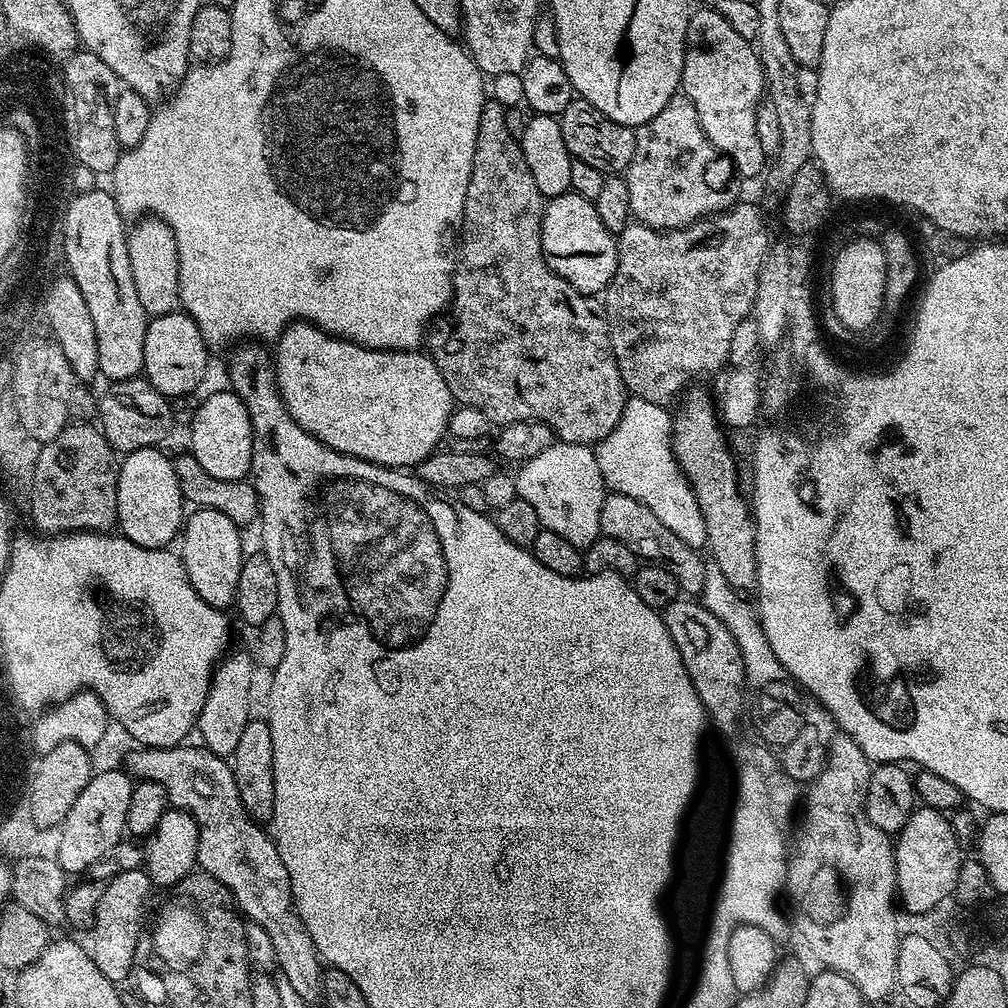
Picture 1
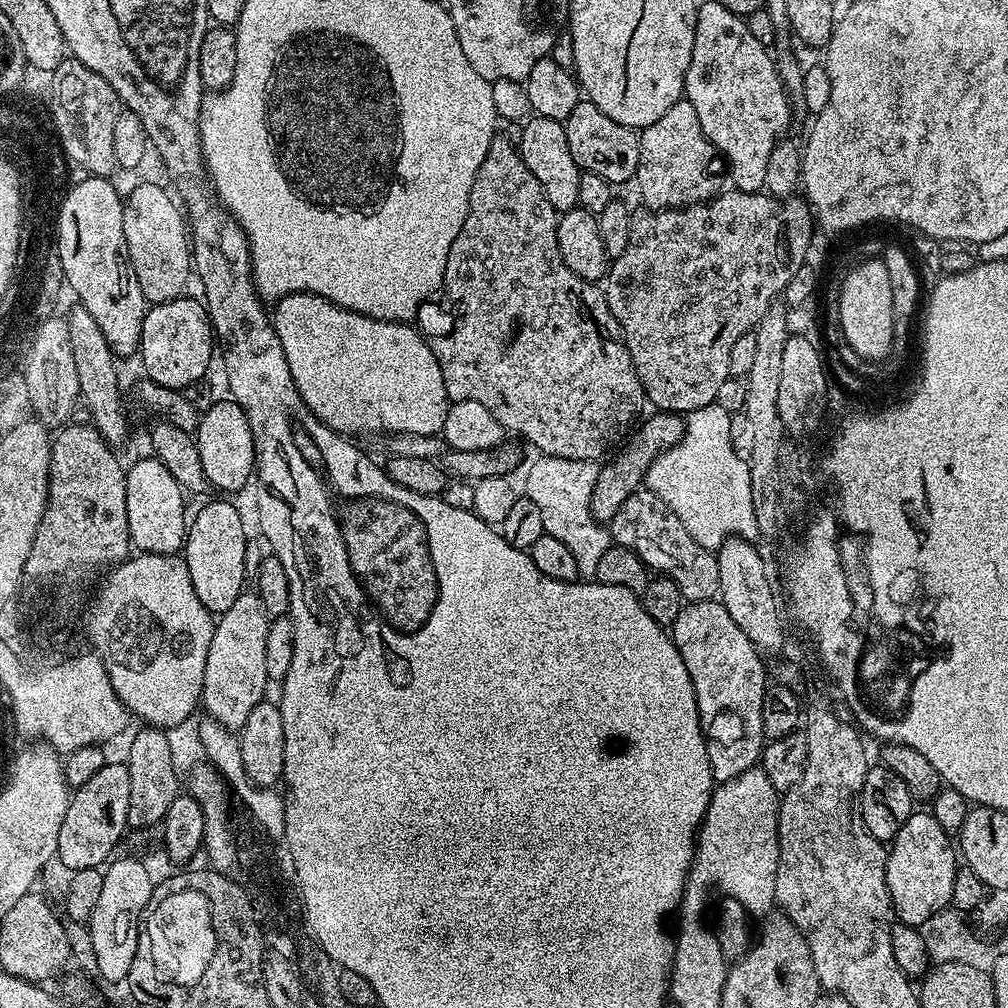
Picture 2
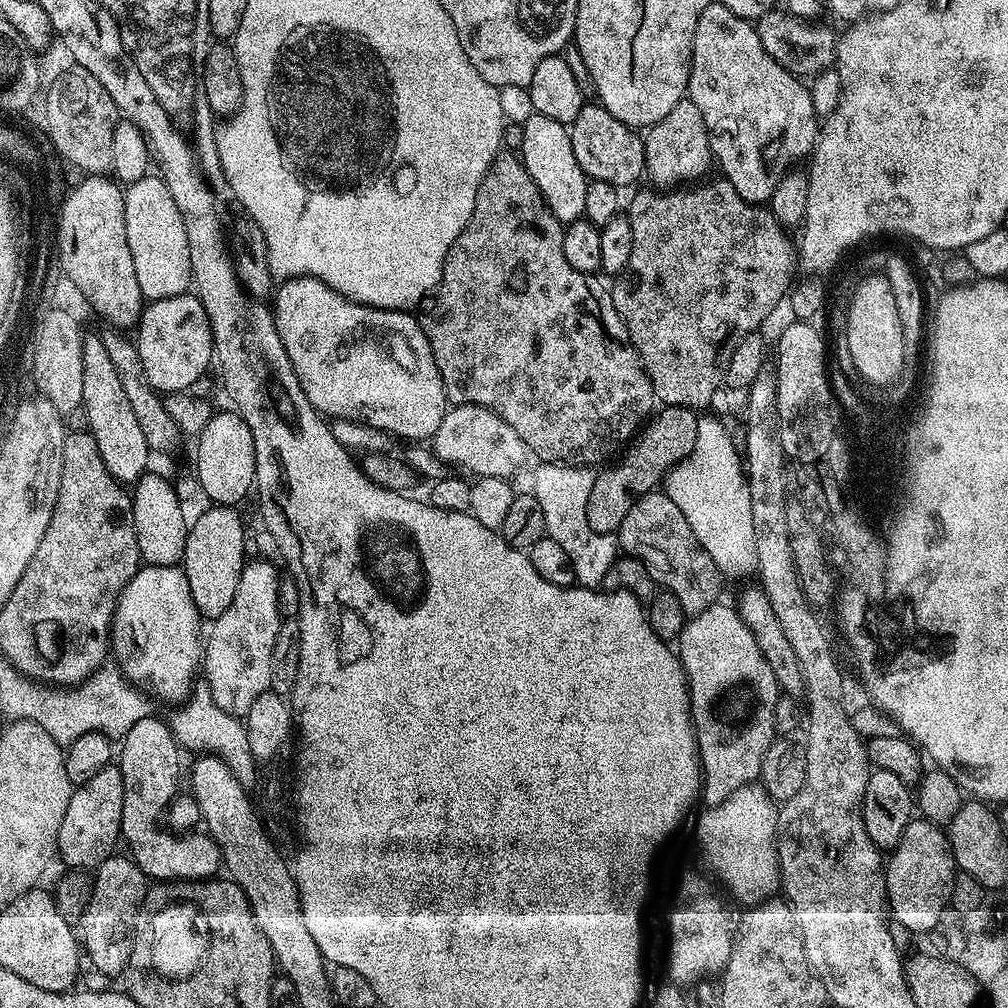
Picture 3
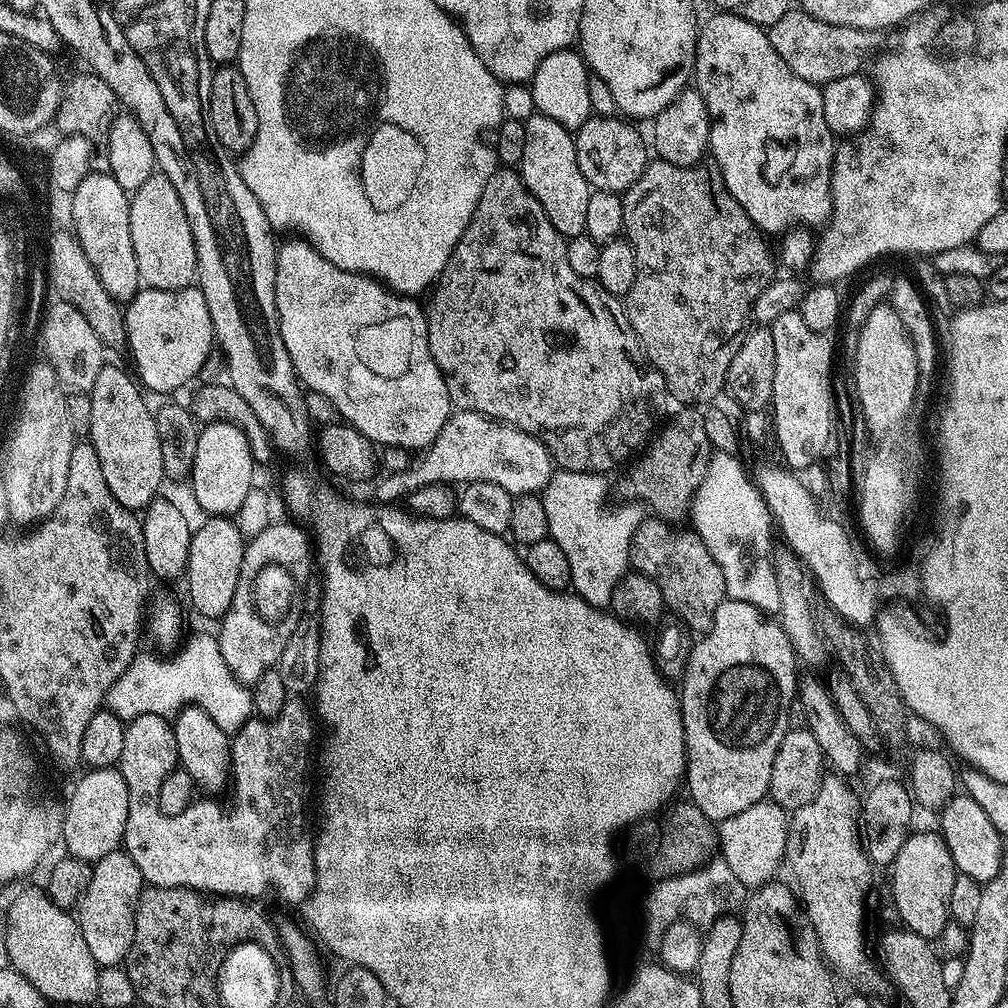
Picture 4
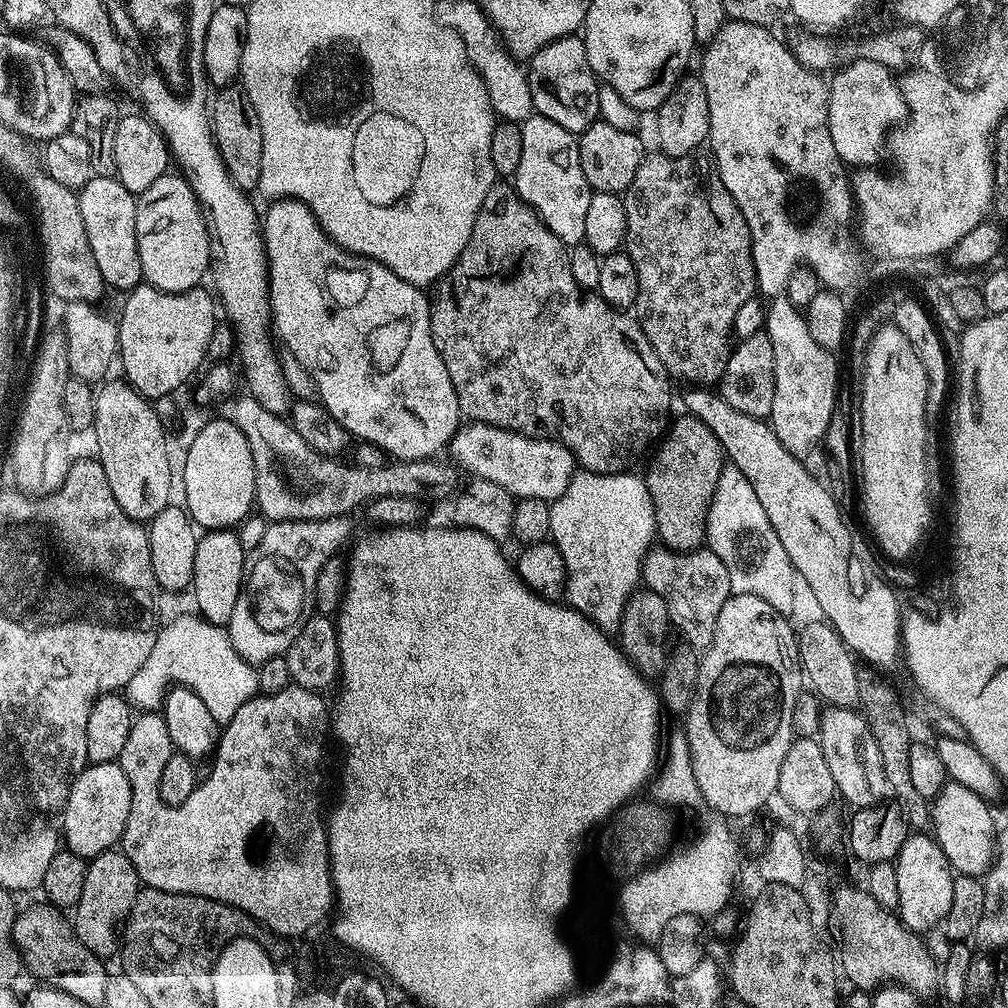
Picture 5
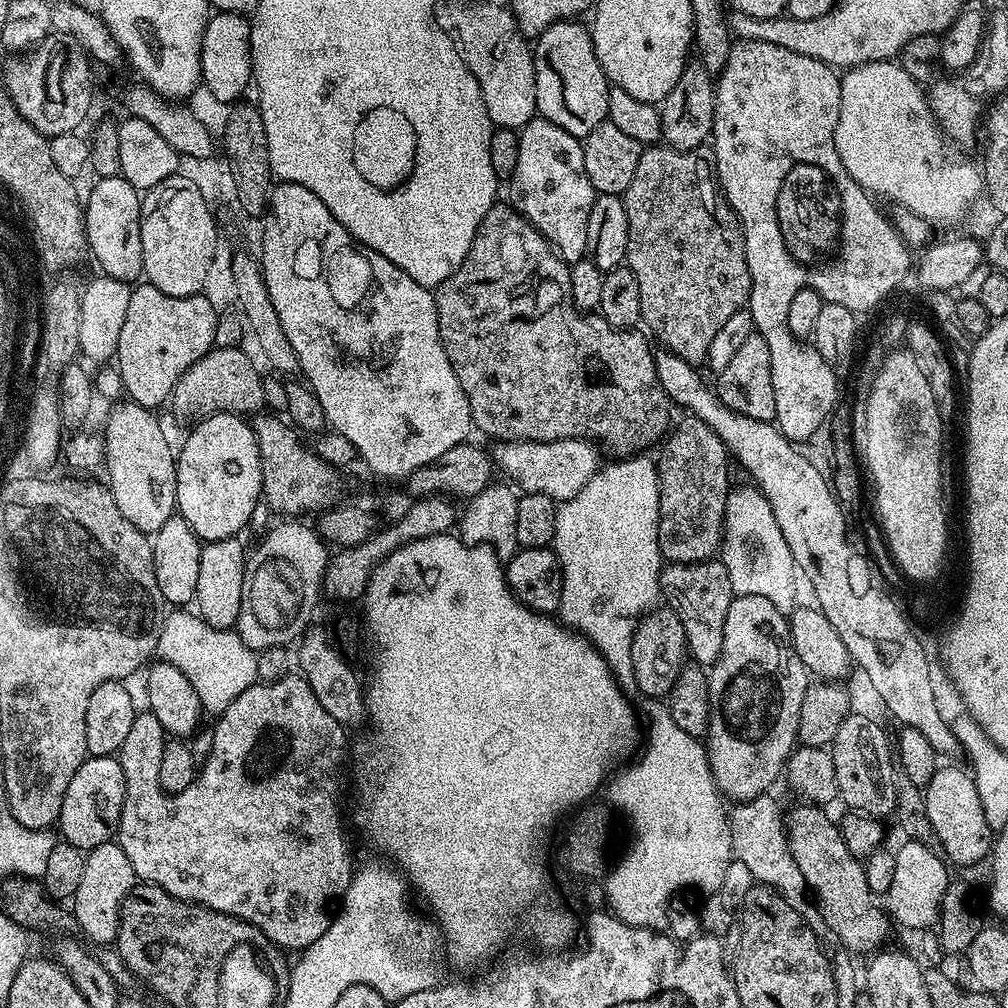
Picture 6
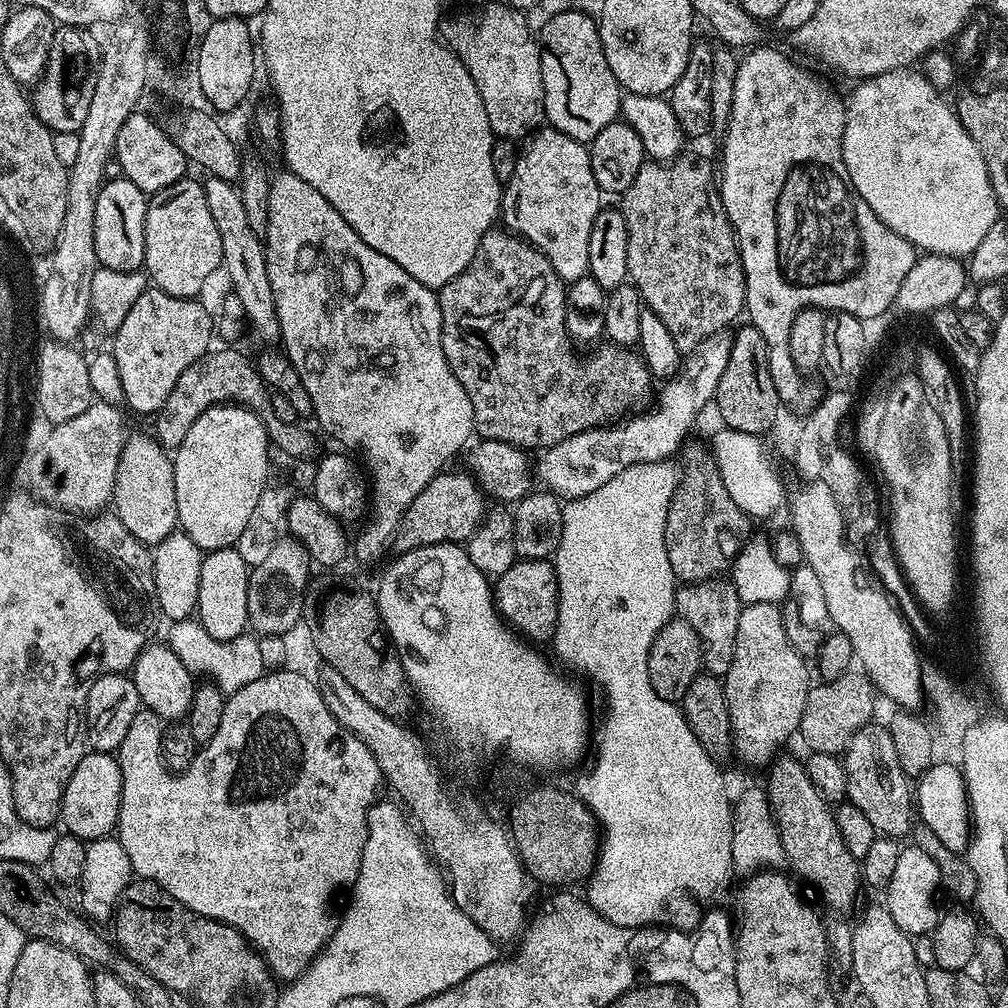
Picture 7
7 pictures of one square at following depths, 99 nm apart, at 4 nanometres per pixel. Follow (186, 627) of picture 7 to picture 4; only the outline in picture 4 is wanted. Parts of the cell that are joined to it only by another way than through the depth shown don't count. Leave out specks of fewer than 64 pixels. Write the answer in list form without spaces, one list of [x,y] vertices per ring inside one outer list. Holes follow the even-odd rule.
[[[215,635],[192,636],[188,640],[188,645],[182,648],[179,649],[180,657],[173,664],[159,664],[152,656],[137,654],[130,662],[130,666],[126,666],[126,670],[106,693],[107,711],[114,713],[119,720],[127,722],[142,714],[158,714],[165,718],[172,718],[186,706],[195,706],[210,714],[210,718],[214,718],[214,722],[218,722],[218,726],[224,732],[229,734],[239,732],[245,722],[253,719],[252,693],[234,678],[232,671],[226,666],[219,639]]]

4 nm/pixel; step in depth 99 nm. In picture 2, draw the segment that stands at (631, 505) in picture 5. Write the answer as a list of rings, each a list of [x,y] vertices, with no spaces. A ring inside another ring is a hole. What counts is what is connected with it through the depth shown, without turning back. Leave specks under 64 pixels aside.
[[[541,455],[528,468],[523,491],[542,510],[542,526],[545,533],[563,542],[574,554],[581,577],[595,577],[602,554],[613,547],[612,533],[591,514],[591,490],[598,478],[601,465],[595,460],[571,460]]]

